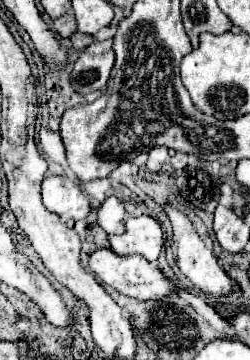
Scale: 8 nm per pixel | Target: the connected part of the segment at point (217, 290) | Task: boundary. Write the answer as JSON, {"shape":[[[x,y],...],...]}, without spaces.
{"shape":[[[166,206],[166,214],[172,222],[172,254],[176,258],[176,264],[180,268],[180,272],[192,282],[196,284],[202,292],[206,294],[216,294],[216,296],[228,296],[232,292],[232,280],[230,276],[218,266],[218,258],[214,256],[212,250],[208,250],[204,246],[204,242],[200,240],[200,236],[196,234],[192,222],[186,218],[186,214],[182,214],[180,210],[172,208],[172,206]]]}

